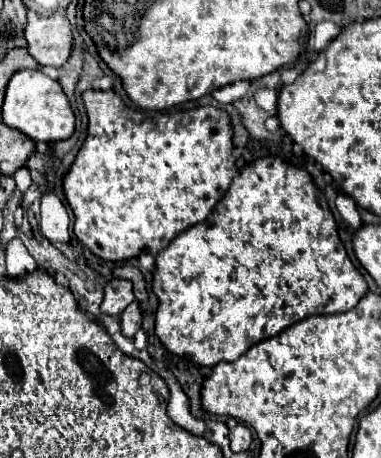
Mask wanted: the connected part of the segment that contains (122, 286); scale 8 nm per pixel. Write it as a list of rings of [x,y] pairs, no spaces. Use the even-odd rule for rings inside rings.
[[[112,278],[104,288],[104,302],[102,302],[100,310],[108,316],[118,316],[120,312],[124,312],[124,308],[130,302],[134,302],[132,282],[122,280],[122,278]]]

